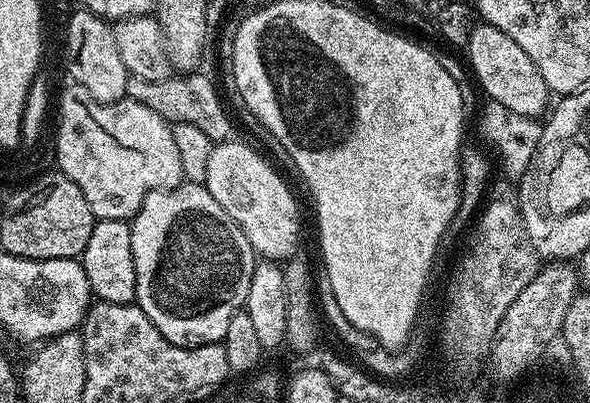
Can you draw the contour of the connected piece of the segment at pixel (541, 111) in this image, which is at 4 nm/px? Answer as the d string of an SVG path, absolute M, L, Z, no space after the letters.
M477 23L468 39L466 55L472 63L472 72L476 75L477 82L484 87L489 101L506 106L514 114L522 114L526 118L540 118L545 115L550 99L546 82L542 74L538 74L538 66L534 66L534 62L526 58L526 50L522 50L522 46L514 42L514 38L502 34L502 30L494 26Z

